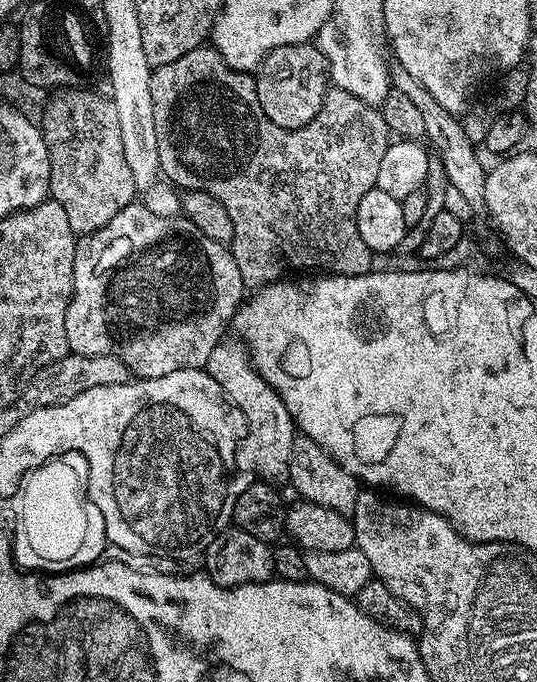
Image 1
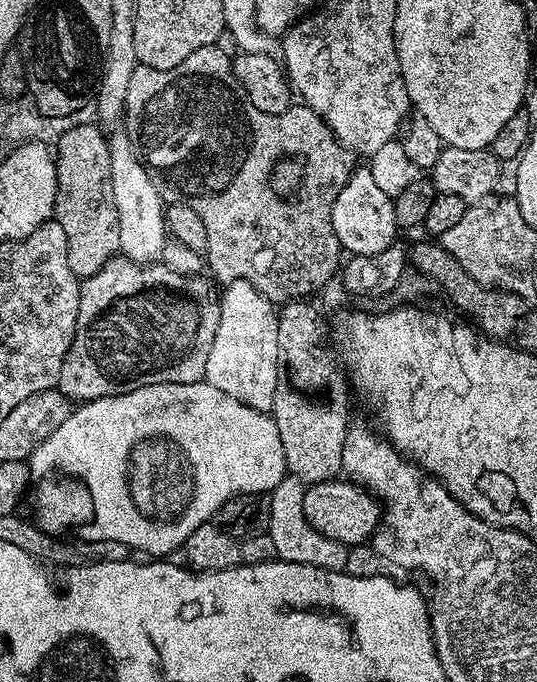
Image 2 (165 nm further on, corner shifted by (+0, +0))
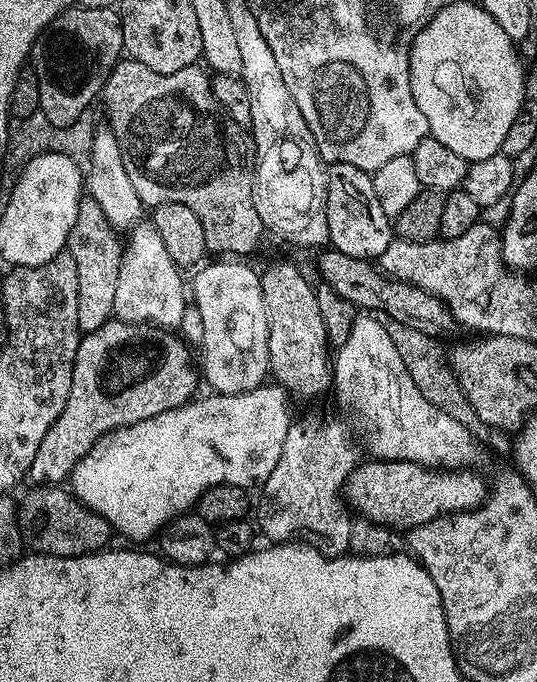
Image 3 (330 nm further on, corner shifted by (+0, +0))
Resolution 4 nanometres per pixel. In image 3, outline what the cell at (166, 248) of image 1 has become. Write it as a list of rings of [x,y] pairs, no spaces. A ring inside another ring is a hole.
[[[107,320],[104,325],[93,332],[85,332],[80,337],[78,354],[74,362],[74,374],[70,382],[70,394],[62,414],[46,430],[46,438],[34,454],[32,467],[28,469],[27,479],[36,486],[49,482],[64,482],[71,477],[74,466],[93,446],[108,432],[116,428],[125,428],[134,422],[154,418],[166,410],[174,410],[187,404],[197,395],[196,383],[201,383],[202,376],[194,365],[188,361],[189,345],[179,335],[168,330],[161,330],[151,324],[127,324],[124,320]]]

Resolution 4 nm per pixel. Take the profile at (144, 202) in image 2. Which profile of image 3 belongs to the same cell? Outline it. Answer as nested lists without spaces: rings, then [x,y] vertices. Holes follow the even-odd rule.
[[[141,222],[131,229],[132,241],[127,241],[122,252],[120,273],[118,274],[118,290],[114,294],[115,319],[124,320],[127,324],[151,324],[161,330],[179,329],[182,314],[186,307],[186,280],[182,277],[181,269],[170,258],[166,245],[158,235],[158,230],[150,222]]]

